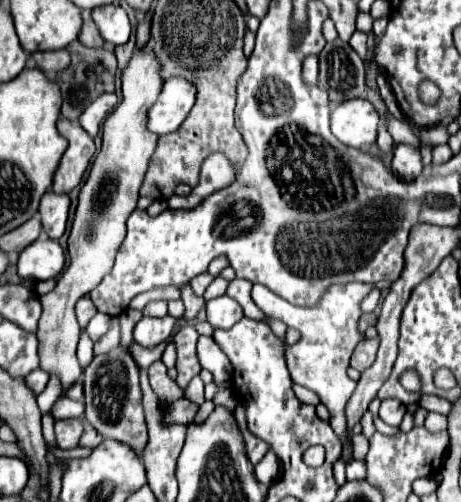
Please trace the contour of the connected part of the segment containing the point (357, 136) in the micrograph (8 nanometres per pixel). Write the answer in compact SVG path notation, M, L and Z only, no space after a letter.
M366 98L346 100L332 112L332 134L346 146L368 150L376 142L378 112Z

